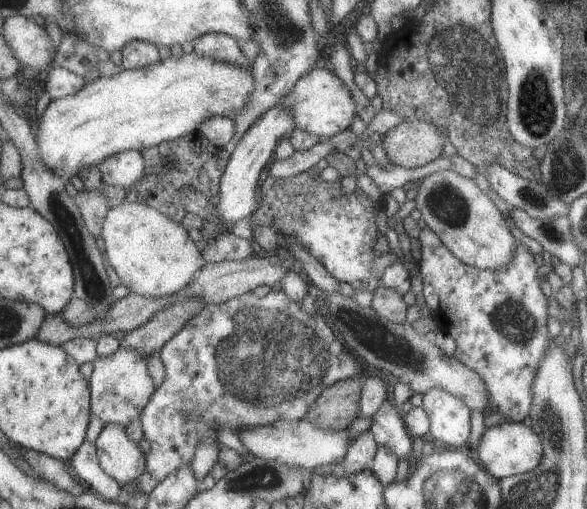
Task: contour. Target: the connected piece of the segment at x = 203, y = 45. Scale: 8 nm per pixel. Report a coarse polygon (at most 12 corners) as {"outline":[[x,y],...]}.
{"outline":[[224,33],[195,40],[194,51],[254,70],[240,43]]}

